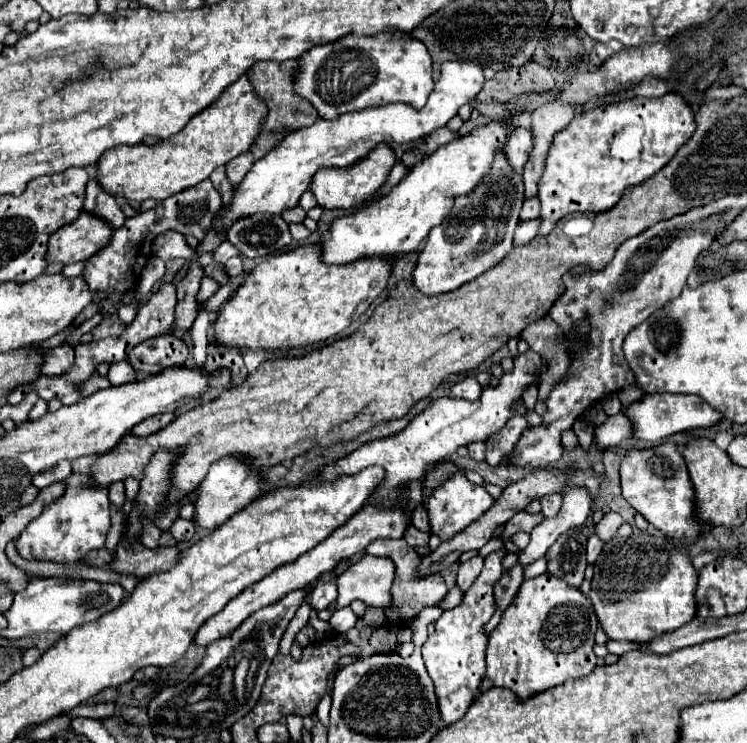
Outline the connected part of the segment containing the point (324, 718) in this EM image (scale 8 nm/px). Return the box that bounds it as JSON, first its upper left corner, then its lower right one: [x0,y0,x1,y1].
[317,693,331,727]

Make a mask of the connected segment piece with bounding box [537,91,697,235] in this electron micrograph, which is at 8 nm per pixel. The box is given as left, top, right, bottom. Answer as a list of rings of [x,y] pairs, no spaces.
[[[669,91],[663,97],[631,97],[623,99],[621,103],[613,103],[607,107],[597,107],[591,111],[575,113],[573,121],[561,129],[549,149],[545,171],[539,179],[539,201],[541,201],[541,231],[539,235],[547,235],[555,223],[571,213],[603,213],[611,209],[623,189],[629,185],[643,183],[645,179],[653,177],[659,169],[663,169],[673,155],[679,151],[681,145],[695,133],[697,121],[695,113],[679,93]]]

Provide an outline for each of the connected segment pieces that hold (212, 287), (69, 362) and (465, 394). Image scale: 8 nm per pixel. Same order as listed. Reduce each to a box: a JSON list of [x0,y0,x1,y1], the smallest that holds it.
[[197,277,219,305],[41,344,74,375],[451,377,481,399]]

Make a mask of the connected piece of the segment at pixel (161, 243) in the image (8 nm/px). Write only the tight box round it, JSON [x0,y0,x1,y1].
[151,231,195,261]

